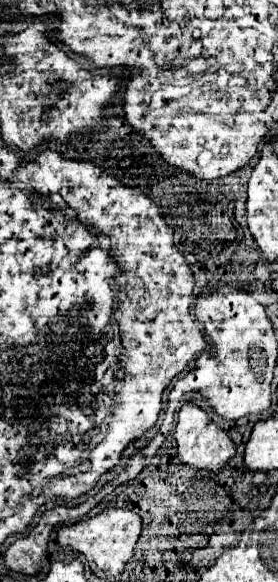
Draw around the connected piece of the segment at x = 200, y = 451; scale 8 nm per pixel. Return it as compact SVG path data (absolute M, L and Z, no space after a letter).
M187 401L179 411L175 439L177 439L177 451L179 451L181 461L189 467L195 467L195 469L205 469L205 471L215 473L229 461L229 457L235 455L235 443L229 437L229 433L225 429L221 429L219 425L215 425L209 419L207 411L197 407L193 401Z

